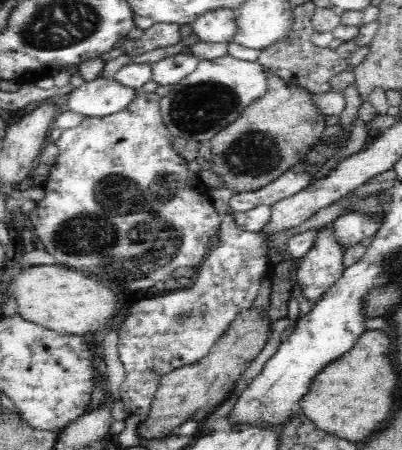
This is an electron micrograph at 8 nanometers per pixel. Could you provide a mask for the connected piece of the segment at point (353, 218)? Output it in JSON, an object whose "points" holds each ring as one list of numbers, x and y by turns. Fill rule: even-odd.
{"points":[[345,213,331,223,337,243,343,248,347,248,359,243,363,238,372,238,379,230,385,215,385,213,376,215]]}

